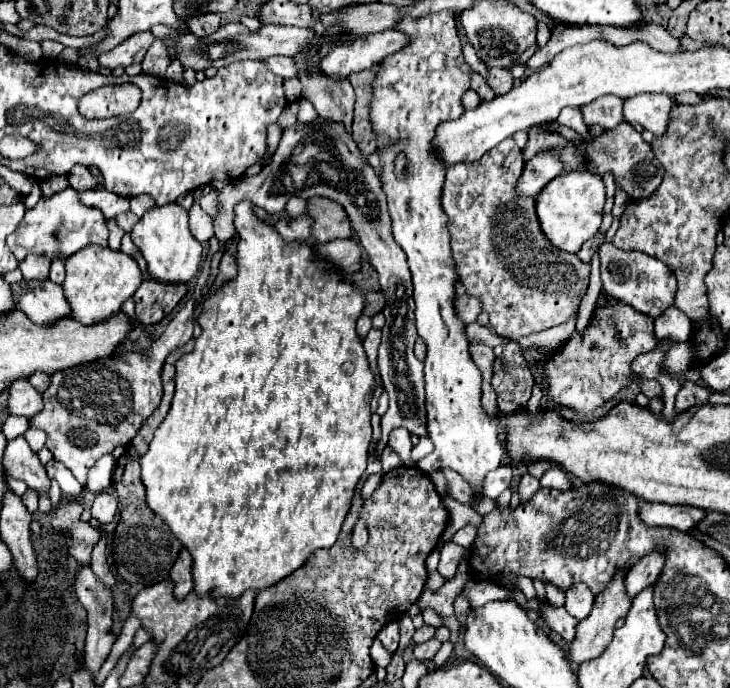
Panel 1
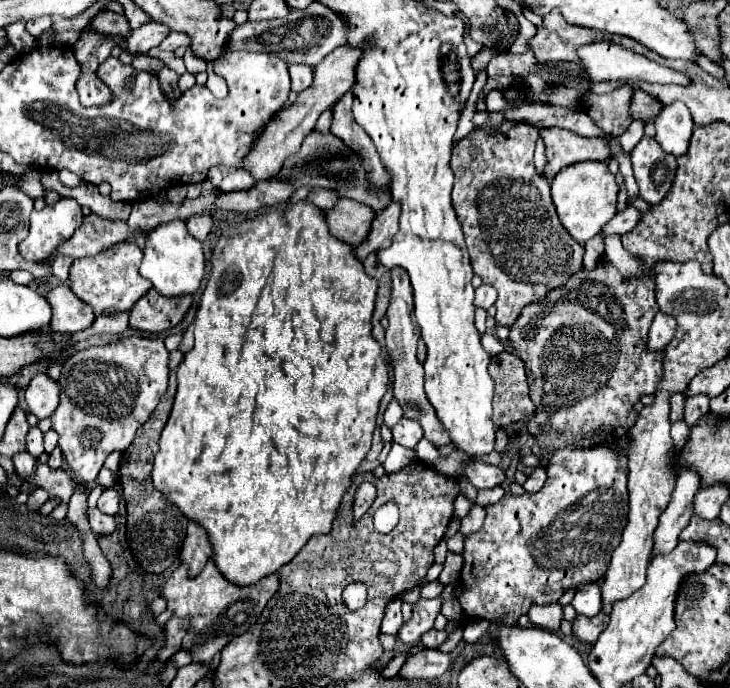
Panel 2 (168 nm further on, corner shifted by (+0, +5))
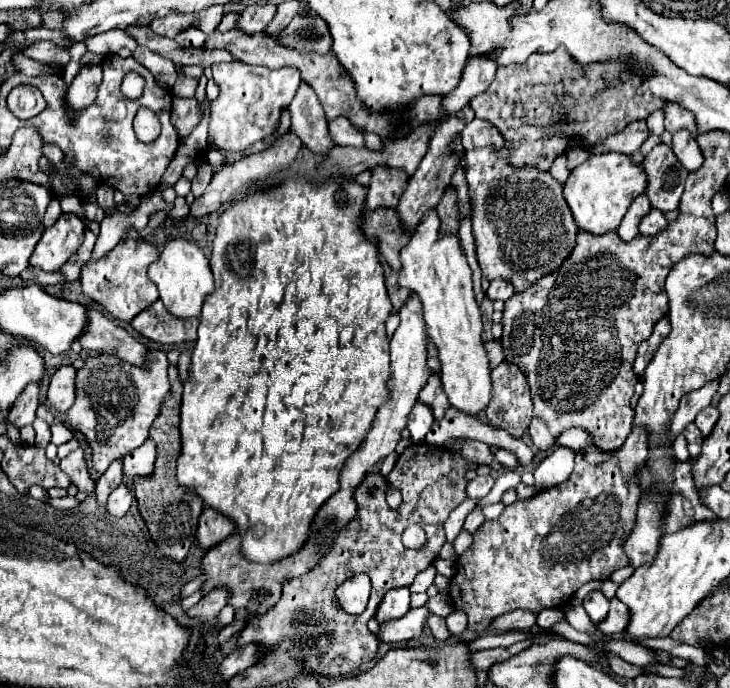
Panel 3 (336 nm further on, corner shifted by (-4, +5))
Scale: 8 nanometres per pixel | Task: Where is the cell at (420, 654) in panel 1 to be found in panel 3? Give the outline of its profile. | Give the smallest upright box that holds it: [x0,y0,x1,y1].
[427,615,451,641]

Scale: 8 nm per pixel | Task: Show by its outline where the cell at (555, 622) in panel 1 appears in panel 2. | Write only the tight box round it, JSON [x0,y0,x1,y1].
[571,611,609,645]

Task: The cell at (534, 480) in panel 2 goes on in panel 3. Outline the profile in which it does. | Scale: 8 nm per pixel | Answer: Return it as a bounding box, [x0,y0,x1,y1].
[535,447,575,491]

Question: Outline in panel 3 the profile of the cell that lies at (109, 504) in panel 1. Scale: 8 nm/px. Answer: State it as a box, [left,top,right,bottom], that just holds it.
[107,483,133,517]

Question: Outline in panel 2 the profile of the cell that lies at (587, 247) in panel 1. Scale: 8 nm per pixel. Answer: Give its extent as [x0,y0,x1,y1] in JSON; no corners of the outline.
[601,207,639,235]

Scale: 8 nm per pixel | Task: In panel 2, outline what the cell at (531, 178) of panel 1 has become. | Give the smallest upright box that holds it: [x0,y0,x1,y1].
[541,127,609,181]

